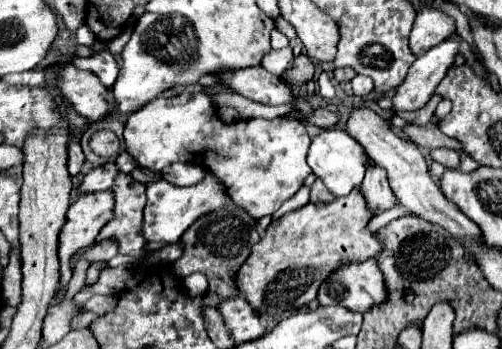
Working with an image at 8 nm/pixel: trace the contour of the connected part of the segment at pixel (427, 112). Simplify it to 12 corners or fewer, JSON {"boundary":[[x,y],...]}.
{"boundary":[[434,94],[426,106],[398,116],[412,124],[428,124],[442,96]]}

